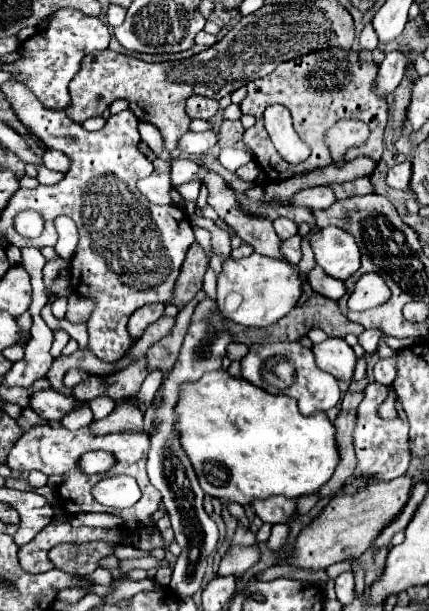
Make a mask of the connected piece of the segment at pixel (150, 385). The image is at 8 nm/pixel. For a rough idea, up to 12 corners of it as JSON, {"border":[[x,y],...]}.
{"border":[[152,370],[138,392],[142,412],[162,382],[162,370]]}

